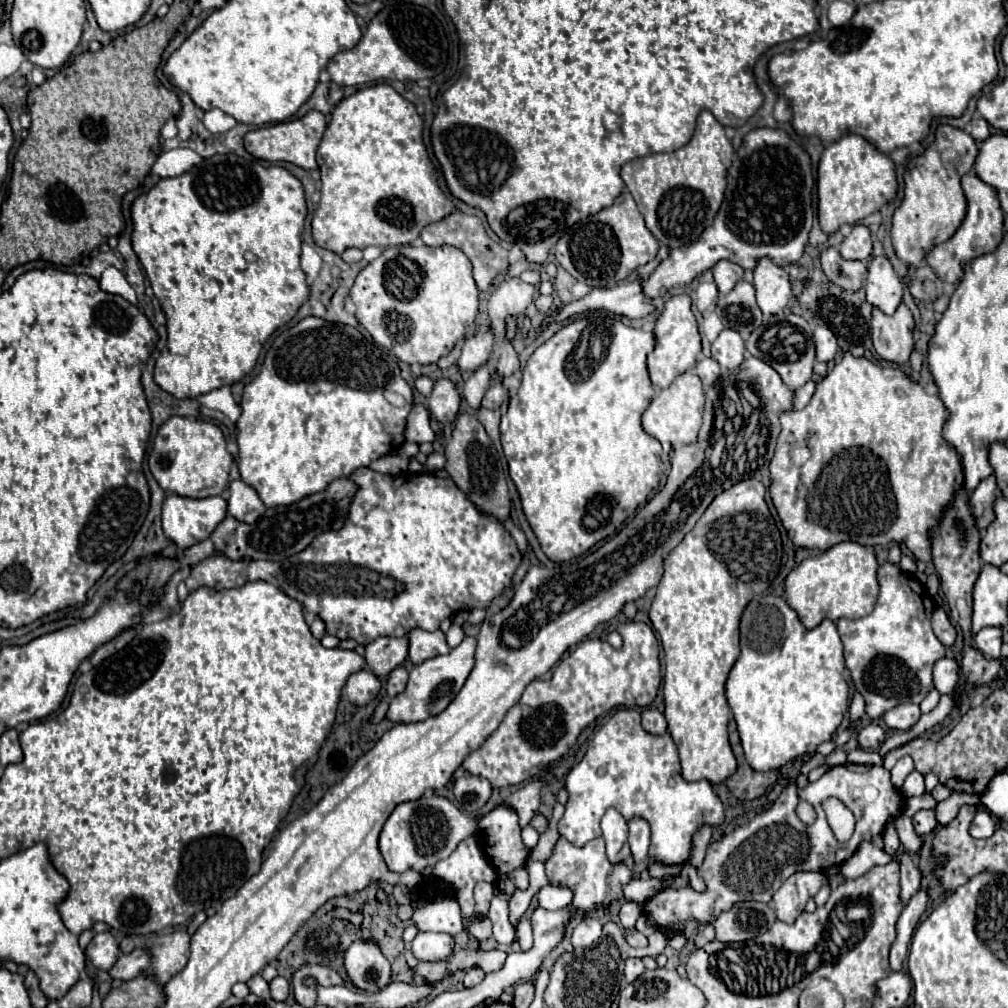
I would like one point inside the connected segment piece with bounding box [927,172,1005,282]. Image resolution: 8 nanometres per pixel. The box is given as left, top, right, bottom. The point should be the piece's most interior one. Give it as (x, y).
(982, 230)

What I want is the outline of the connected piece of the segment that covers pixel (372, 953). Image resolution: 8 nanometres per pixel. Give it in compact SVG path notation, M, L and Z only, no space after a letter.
M353 942L345 952L343 966L353 986L363 992L383 990L391 978L387 958L373 942Z

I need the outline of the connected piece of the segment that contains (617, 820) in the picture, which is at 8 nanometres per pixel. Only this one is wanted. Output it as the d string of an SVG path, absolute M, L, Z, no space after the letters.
M609 808L601 820L603 840L607 844L607 858L611 864L621 864L629 860L629 844L627 844L627 820L615 810Z

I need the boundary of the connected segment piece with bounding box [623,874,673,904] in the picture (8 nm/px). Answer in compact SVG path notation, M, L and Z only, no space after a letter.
M665 874L663 878L651 878L651 880L633 878L629 884L625 884L623 898L629 902L643 904L645 900L649 900L651 896L655 896L657 892L661 892L663 888L669 888L669 886L673 886L673 876L669 876L669 874Z

